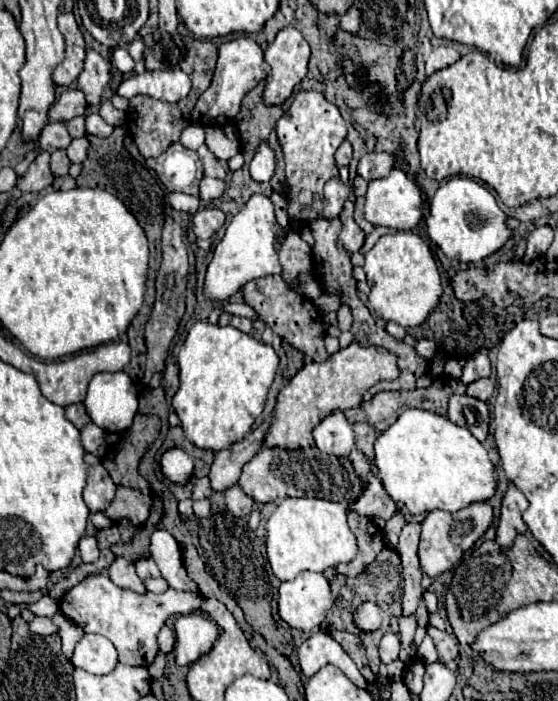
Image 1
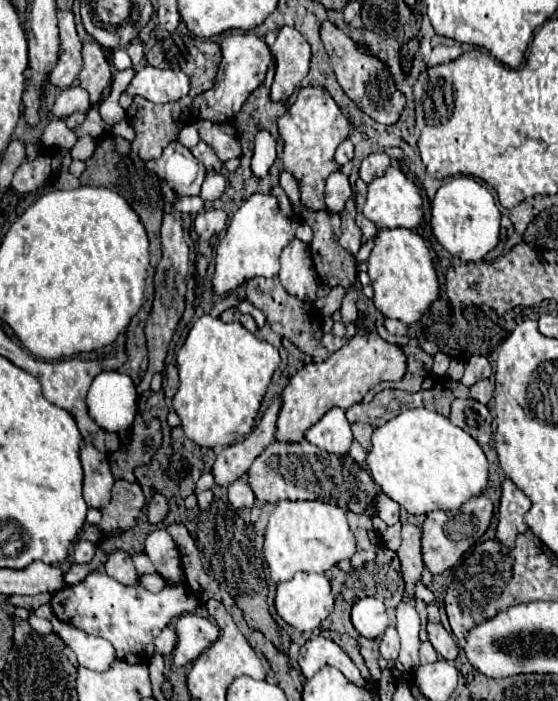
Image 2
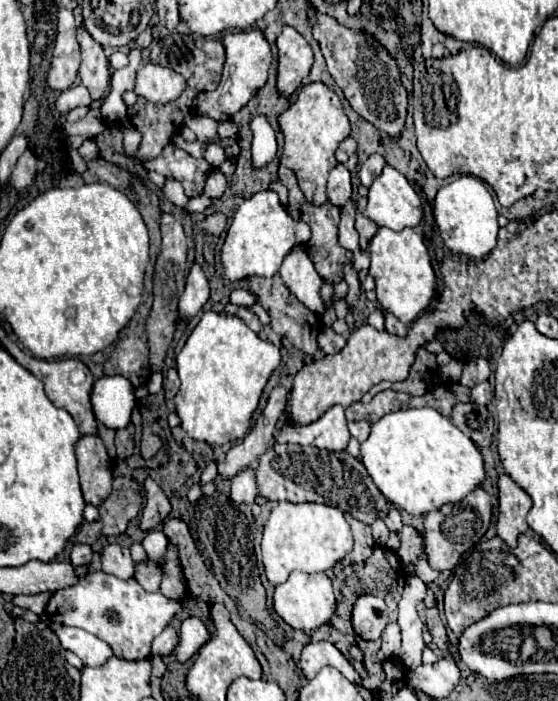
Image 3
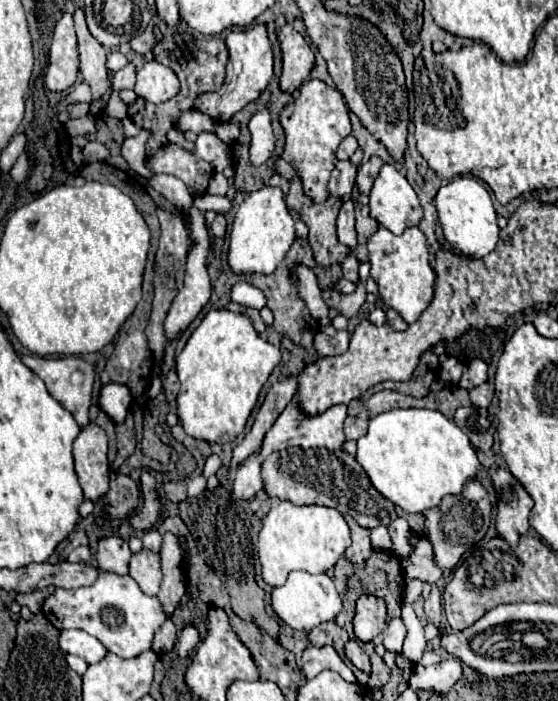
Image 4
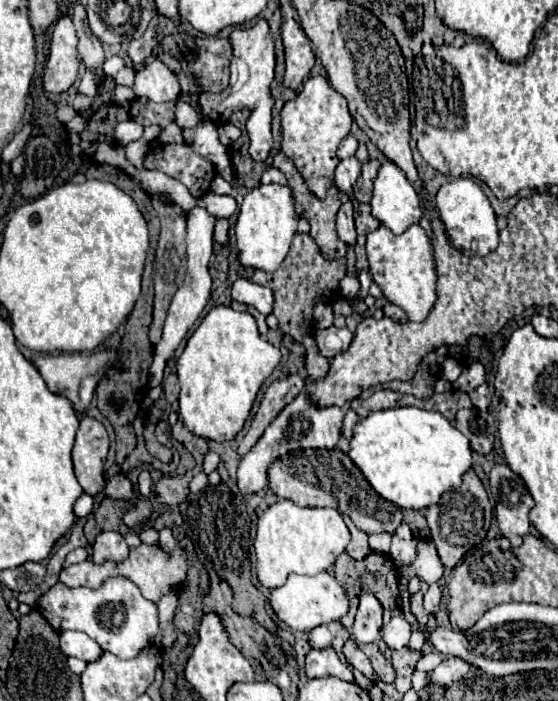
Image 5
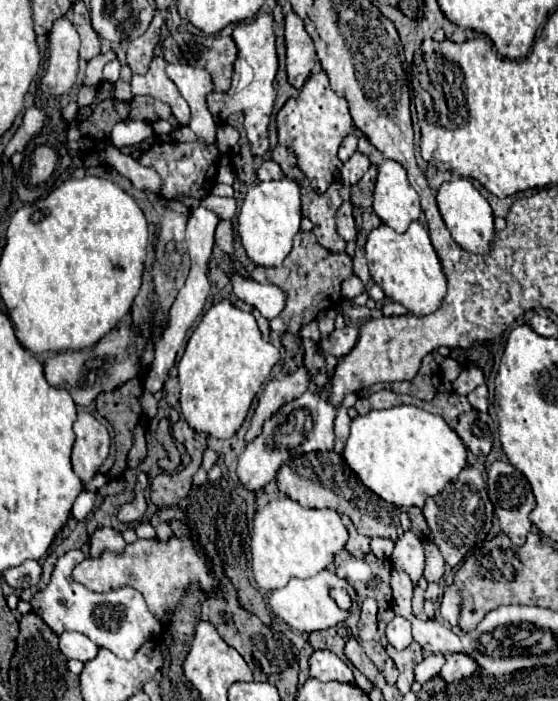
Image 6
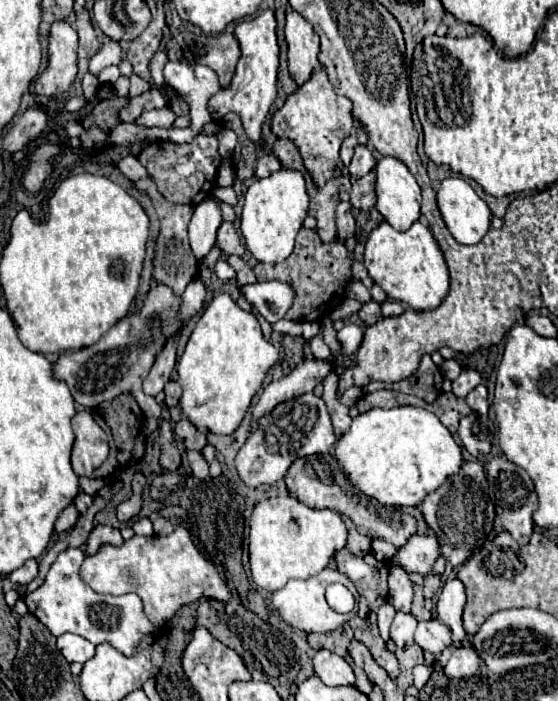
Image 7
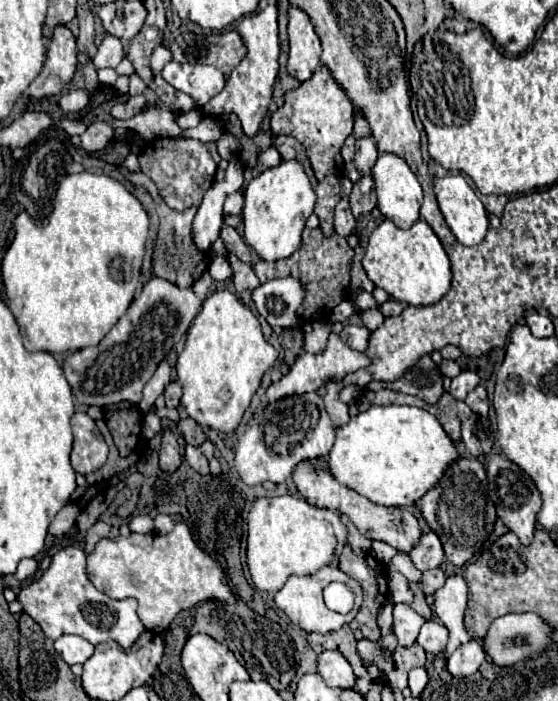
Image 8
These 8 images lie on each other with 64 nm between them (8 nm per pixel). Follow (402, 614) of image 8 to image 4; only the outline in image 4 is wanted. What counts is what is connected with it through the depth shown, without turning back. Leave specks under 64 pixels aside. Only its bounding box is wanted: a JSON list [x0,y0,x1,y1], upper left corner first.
[382,618,406,654]

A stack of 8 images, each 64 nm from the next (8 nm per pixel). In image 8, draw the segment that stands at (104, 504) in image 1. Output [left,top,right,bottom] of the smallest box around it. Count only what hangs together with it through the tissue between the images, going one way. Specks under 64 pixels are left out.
[72,412,108,474]

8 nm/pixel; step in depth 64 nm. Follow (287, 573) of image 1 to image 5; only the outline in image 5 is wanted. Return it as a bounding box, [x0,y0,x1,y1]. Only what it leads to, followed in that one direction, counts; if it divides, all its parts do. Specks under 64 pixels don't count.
[254,500,350,588]

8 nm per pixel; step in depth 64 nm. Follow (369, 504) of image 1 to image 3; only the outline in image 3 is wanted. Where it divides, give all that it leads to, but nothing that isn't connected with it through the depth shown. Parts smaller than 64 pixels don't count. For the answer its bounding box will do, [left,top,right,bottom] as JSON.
[384,504,402,530]

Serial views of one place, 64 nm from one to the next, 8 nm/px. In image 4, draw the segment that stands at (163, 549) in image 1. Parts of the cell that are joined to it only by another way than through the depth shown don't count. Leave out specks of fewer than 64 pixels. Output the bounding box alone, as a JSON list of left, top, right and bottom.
[142,528,162,552]

